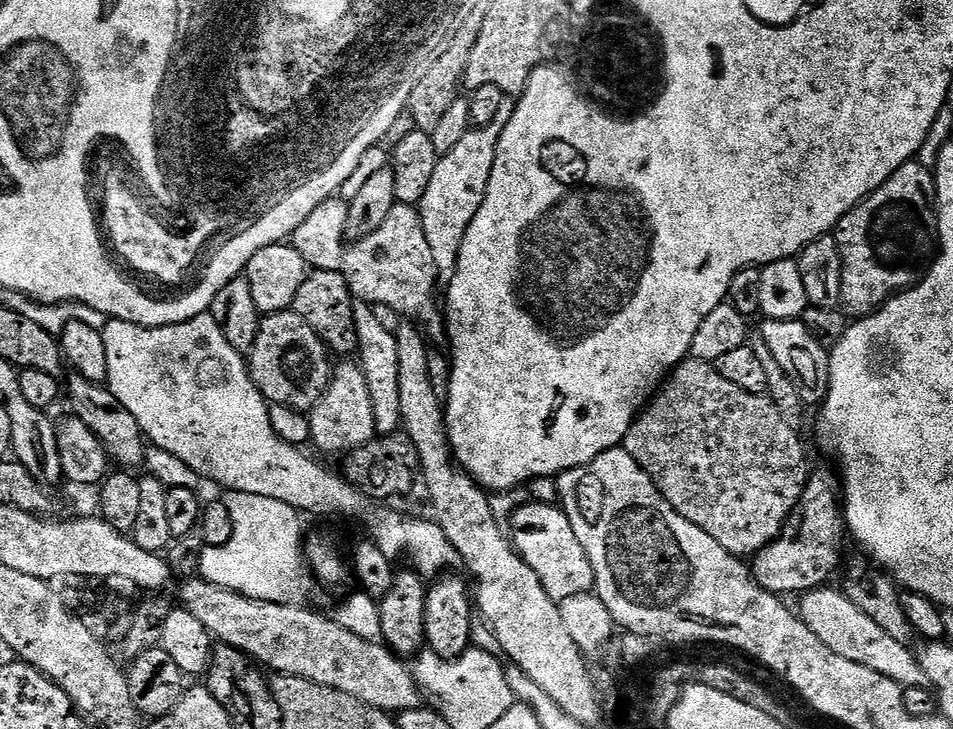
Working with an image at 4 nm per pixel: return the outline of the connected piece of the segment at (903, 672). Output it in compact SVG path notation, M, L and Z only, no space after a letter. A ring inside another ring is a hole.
M832 586L815 588L803 593L799 600L800 621L810 626L810 630L814 630L814 634L818 634L818 638L822 638L822 642L826 642L826 646L834 650L834 654L850 658L850 662L870 666L870 670L878 670L878 674L886 674L886 678L903 689L929 687L930 681L926 670L922 670L919 655L915 651L911 652L905 641L890 638L890 634L886 634L886 630L882 630L882 626L878 626L874 618L862 614L862 610L854 606L854 602L850 602L843 591L836 589L835 592Z

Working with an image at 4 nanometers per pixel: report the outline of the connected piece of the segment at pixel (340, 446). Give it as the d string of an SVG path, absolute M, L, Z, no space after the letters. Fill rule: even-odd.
M340 362L335 365L327 392L310 413L311 443L316 444L320 452L347 454L356 448L366 446L366 442L375 440L378 435L374 418L374 402L370 398L370 386L366 374L359 363L348 363L352 362Z

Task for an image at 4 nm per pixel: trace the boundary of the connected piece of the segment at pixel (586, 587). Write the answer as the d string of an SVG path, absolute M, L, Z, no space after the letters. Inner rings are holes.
M537 502L523 503L513 514L510 523L510 539L520 557L538 574L546 594L557 602L566 598L574 598L580 592L592 592L596 587L596 574L586 550L582 550L582 542L578 542L578 534L574 534L574 526L570 526L570 518L564 513L563 507L556 504Z

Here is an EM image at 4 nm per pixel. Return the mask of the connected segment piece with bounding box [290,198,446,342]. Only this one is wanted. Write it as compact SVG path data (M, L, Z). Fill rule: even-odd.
M333 198L322 202L322 206L318 206L318 210L314 210L314 214L310 214L310 218L298 226L290 243L298 250L298 254L302 254L309 269L340 272L357 301L373 306L390 306L390 310L394 310L400 317L419 321L429 341L443 341L446 320L441 305L439 308L432 301L438 273L430 242L426 242L426 230L422 230L419 207L397 202L394 210L390 210L390 218L386 218L386 222L382 222L374 234L349 244L346 243L347 231L348 204Z

